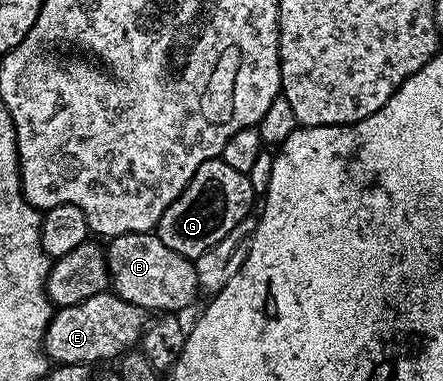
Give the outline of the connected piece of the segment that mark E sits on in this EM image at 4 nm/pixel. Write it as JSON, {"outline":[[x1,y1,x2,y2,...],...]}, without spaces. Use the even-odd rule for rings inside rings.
{"outline":[[107,289,88,297,88,301,80,301,80,305,57,308,46,326,44,350,47,360,58,365,63,363,97,365,101,359,114,361,127,351,137,348,147,326,147,312,124,301,119,295,114,294,113,290]]}

